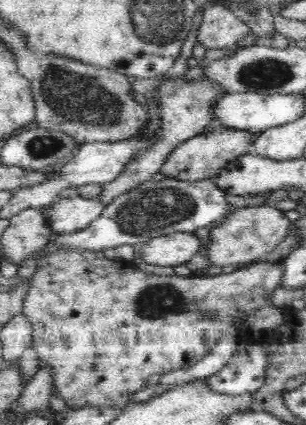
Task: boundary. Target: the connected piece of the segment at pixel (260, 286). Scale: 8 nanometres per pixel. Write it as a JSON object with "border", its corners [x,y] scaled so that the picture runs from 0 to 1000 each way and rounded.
{"border":[[[252,581],[186,584],[183,591],[160,595],[137,609],[121,609],[118,638],[98,649],[98,675],[92,678],[82,706],[75,708],[72,739],[82,741],[105,767],[105,805],[101,816],[124,833],[131,856],[150,856],[170,866],[170,887],[176,913],[196,934],[212,941],[222,960],[281,958],[284,953],[310,953],[317,958],[408,958],[438,944],[435,925],[451,920],[480,899],[487,885],[500,880],[533,882],[565,868],[614,864],[660,845],[696,819],[729,772],[778,769],[788,755],[765,758],[771,746],[791,736],[810,736],[814,744],[837,729],[892,718],[886,708],[886,689],[899,678],[912,678],[928,626],[918,612],[908,616],[843,616],[840,621],[814,621],[801,631],[775,631],[755,642],[725,640],[719,647],[699,649],[582,649],[582,647],[513,647],[503,642],[477,642],[441,626],[422,626],[395,612],[350,609],[337,591],[304,591],[304,586],[265,586]]]}

